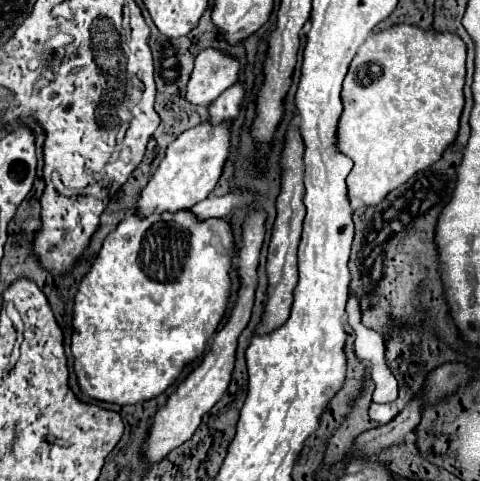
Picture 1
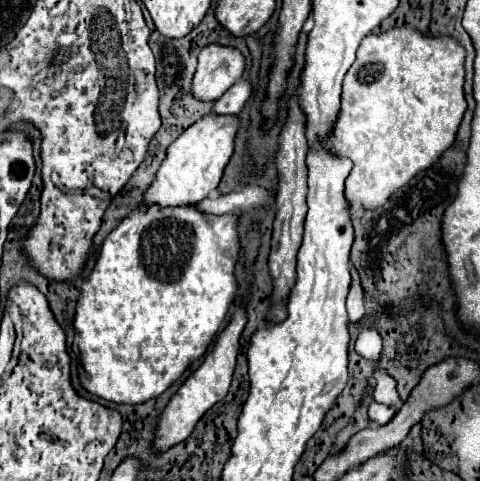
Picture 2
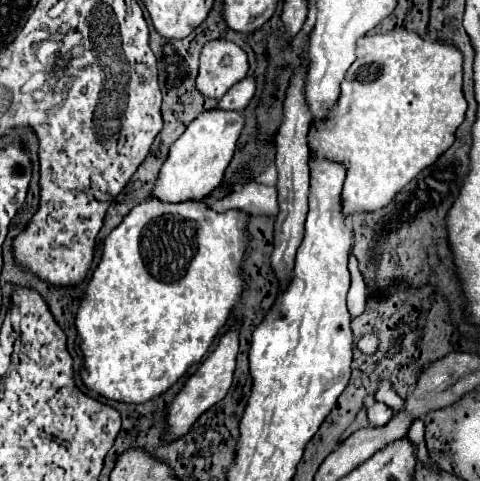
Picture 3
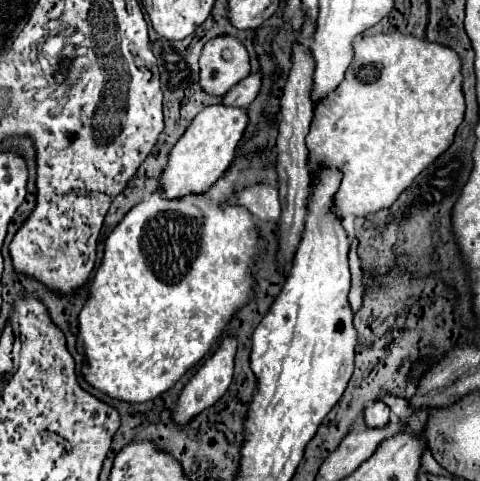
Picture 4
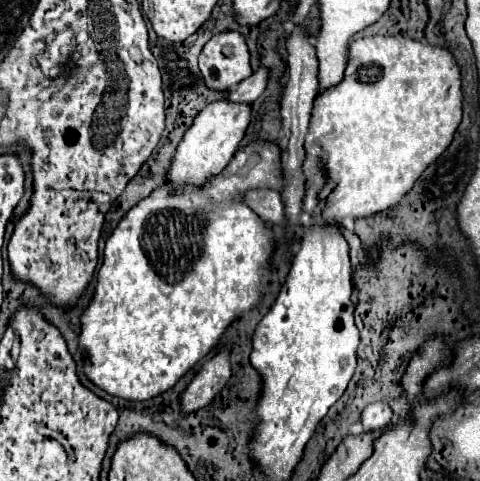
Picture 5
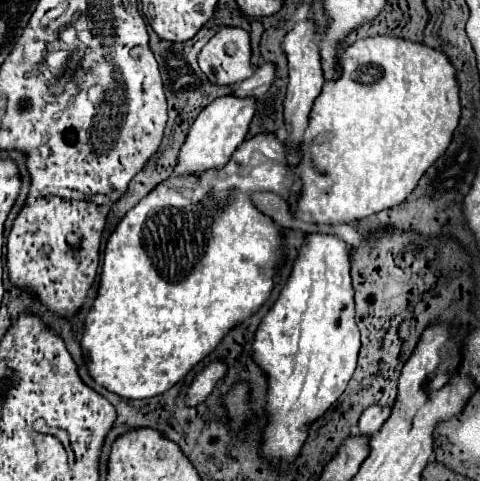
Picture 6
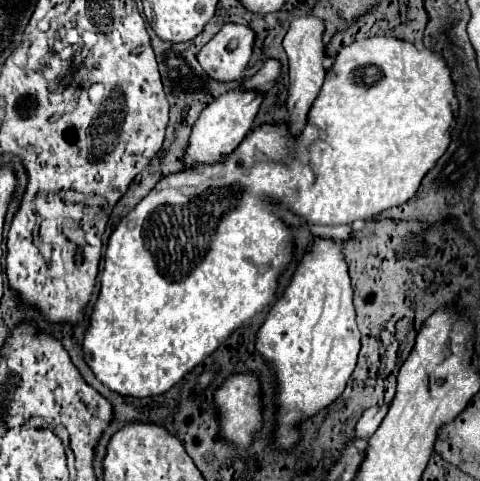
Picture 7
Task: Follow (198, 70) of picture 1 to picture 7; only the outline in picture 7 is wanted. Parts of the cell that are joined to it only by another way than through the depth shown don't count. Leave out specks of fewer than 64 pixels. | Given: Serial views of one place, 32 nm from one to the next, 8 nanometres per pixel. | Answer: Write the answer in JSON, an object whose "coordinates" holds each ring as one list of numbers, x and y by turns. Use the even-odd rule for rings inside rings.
{"coordinates":[[224,24,222,30,198,52,198,62,212,80,234,82,252,76,248,68,254,32,240,24]]}

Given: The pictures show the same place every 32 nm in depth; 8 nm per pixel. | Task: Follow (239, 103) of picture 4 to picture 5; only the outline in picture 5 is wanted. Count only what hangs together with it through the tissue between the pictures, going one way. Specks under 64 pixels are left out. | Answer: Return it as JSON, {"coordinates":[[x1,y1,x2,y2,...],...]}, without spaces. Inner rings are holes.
{"coordinates":[[260,68,256,70,252,76,248,76,246,80,242,80,240,84,236,84,230,94,226,96,226,100,238,102,238,104,252,104,266,88,266,80,268,80,268,70]]}

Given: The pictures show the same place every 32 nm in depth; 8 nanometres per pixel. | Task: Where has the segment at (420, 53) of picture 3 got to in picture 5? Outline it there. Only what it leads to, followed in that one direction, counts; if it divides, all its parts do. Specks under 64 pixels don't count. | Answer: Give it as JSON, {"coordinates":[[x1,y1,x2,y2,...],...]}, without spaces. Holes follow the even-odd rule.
{"coordinates":[[400,34,394,36,376,36,376,38,358,38,352,42,350,46,350,62,348,68,344,72,344,80,330,88,328,92,320,94,314,100,314,110,312,110,312,120,310,120,310,130,306,134,306,160,304,160,304,172,306,172,306,198,304,198,304,210,306,212,314,212,316,210,316,194,320,190,320,186,324,184,326,172,336,178,338,186,336,190,328,196,328,200,324,202,322,208,322,218,324,220,334,220,334,222,342,222,344,218,362,218,362,216,372,216,380,210,386,210,390,206,394,206,406,192,408,188,412,188,412,184,416,182,416,178,448,148,448,144,454,138,454,132,462,120,462,92,460,92,460,68,456,64,456,60,452,60,452,52,448,52,446,48,440,46,432,46,432,44,424,44,420,40,412,40]]}

